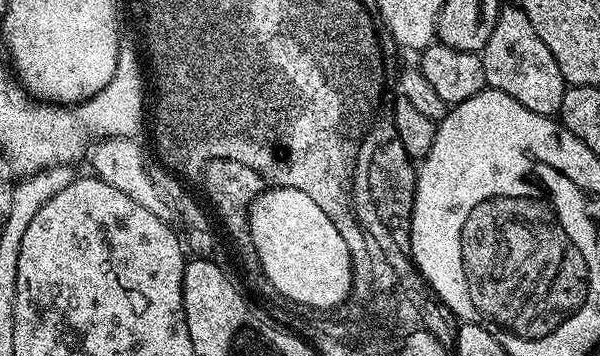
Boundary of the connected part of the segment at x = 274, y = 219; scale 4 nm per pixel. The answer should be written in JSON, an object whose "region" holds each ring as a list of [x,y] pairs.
{"region":[[[278,185],[265,189],[263,193],[257,195],[248,209],[248,226],[253,236],[253,248],[257,250],[257,259],[260,261],[263,274],[268,277],[280,298],[284,297],[284,300],[288,302],[296,302],[299,306],[306,306],[317,312],[331,311],[348,299],[348,295],[352,292],[352,257],[346,248],[346,240],[342,240],[342,232],[338,232],[334,220],[330,220],[330,216],[326,216],[322,209],[314,204],[314,200],[310,200],[310,196],[306,196],[306,192],[302,192],[298,188]]]}

